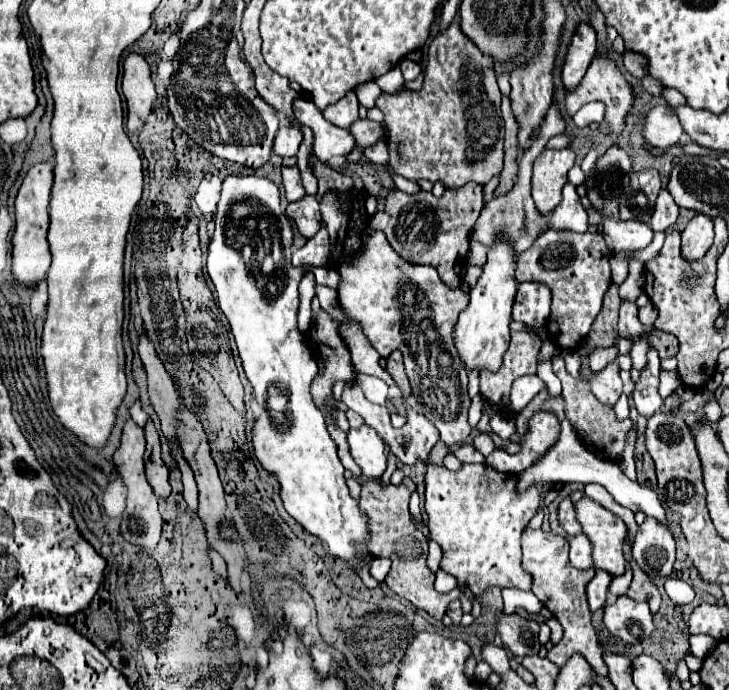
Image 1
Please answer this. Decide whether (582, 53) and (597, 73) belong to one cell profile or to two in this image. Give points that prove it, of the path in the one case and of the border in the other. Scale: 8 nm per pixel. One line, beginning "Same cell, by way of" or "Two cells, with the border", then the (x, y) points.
Two cells, with the border (568, 93), (578, 87), (582, 78), (586, 75), (595, 53), (599, 50)

